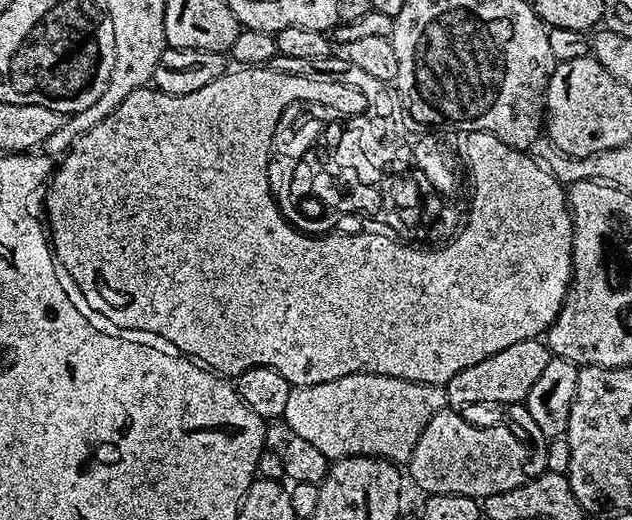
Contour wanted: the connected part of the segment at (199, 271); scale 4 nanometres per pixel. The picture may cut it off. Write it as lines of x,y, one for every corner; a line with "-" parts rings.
265,65
229,70
218,77
218,81
210,81
210,85
198,89
198,93
167,95
151,86
140,87
130,93
130,97
126,97
116,112
102,121
102,125
94,125
86,137
79,139
72,150
59,160
47,184
47,222
50,224
50,242
55,258
76,282
81,295
79,298
88,302
87,310
97,311
116,327
161,335
166,342
173,343
168,345
179,354
199,361
217,375
235,377
251,367
269,367
282,373
293,387
318,385
322,381
334,381
347,375
385,375
415,383
446,385
454,373
462,373
462,369
478,365
478,361
486,361
486,357
494,357
494,353
502,353
502,349
510,349
510,345
518,345
518,341
540,339
547,332
562,309
572,281
572,213
565,188
546,168
540,166
531,154
498,141
494,133
469,131
463,136
462,149
472,159
476,187
480,187
480,191
470,204
472,227
468,227
468,231
464,231
464,235
460,235
448,251
420,255
420,251
404,251
404,247
396,247
388,243
388,239
327,239
312,243
312,239
292,235
292,231
280,223
280,204
266,179
270,169
268,155
274,145
272,138
276,135
276,126
282,123
283,110
300,100
321,103
340,117
363,115
369,110
366,97
350,85
340,85
328,79
312,79
310,76
288,75

